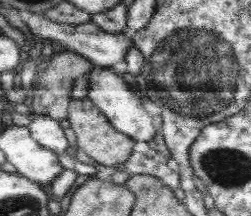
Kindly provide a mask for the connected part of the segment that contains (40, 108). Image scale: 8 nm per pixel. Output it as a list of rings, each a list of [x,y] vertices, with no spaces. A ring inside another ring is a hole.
[[[74,51],[61,52],[53,57],[49,68],[39,77],[34,88],[34,116],[53,116],[68,119],[74,81],[90,73],[93,65]]]

